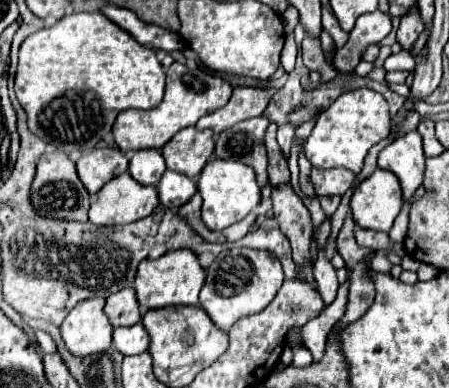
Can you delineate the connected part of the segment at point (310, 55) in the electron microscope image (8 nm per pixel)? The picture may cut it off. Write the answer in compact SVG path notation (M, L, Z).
M305 37L303 43L301 43L301 53L303 53L303 63L309 71L317 71L321 75L321 81L327 83L335 77L335 67L331 67L325 57L323 57L323 51L321 51L321 43L319 39L313 39L313 37Z

